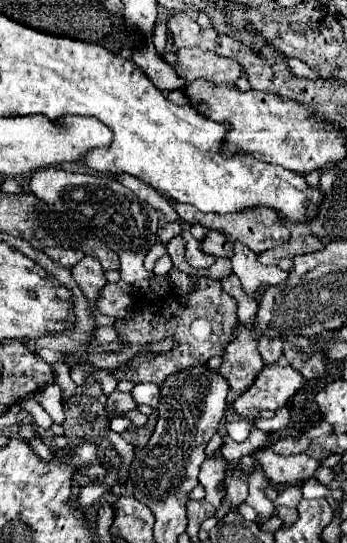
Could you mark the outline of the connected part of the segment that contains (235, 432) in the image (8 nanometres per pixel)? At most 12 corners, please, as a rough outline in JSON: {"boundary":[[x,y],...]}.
{"boundary":[[253,419],[225,423],[225,431],[235,441],[245,441]]}

